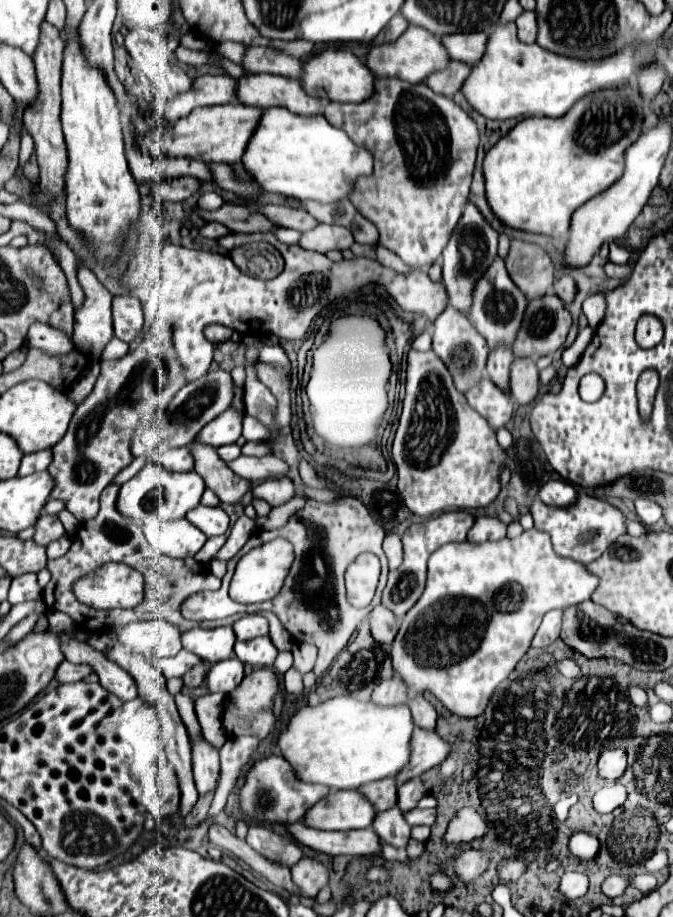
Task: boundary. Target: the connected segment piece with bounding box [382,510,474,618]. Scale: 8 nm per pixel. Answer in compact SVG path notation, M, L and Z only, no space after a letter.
M454 510L454 512L444 512L440 516L434 516L426 522L412 524L404 534L402 534L402 544L404 544L404 560L402 564L388 574L388 584L382 592L382 604L394 612L396 618L402 618L420 598L424 592L426 584L426 562L434 550L438 550L442 544L448 542L464 542L468 530L474 524L474 516L468 514L466 510Z

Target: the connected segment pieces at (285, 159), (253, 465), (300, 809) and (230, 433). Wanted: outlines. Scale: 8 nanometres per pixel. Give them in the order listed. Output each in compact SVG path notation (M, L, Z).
M280 106L262 112L240 162L262 190L280 192L296 200L310 198L316 202L346 198L356 176L372 172L372 154L356 146L340 128L328 124L322 114L302 116Z
M238 456L236 460L228 462L228 466L242 478L248 480L266 480L266 478L278 478L286 476L290 466L278 458L278 456L264 456L264 458L252 458L252 456Z
M266 756L250 766L244 776L244 784L238 788L238 806L244 816L256 820L258 824L264 822L280 822L292 824L304 816L304 812L322 800L328 794L328 788L322 784L304 784L294 778L290 764L282 756Z
M228 408L220 416L216 416L210 424L206 424L200 432L200 442L210 444L214 448L224 444L234 444L242 432L242 414L236 408Z

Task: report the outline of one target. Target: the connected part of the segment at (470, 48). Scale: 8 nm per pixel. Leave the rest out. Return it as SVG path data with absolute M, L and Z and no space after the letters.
M474 32L474 34L452 34L440 38L444 44L448 56L452 60L462 60L468 66L474 66L480 56L484 54L486 48L486 34L484 32Z

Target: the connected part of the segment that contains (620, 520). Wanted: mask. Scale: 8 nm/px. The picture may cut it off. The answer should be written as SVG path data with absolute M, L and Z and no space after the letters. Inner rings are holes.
M578 494L578 500L570 506L556 508L556 506L546 506L540 500L532 502L530 508L534 516L534 526L538 530L546 530L552 538L554 552L566 558L572 558L580 564L588 564L604 554L604 550L622 534L626 534L626 516L612 504L588 496L588 494Z

